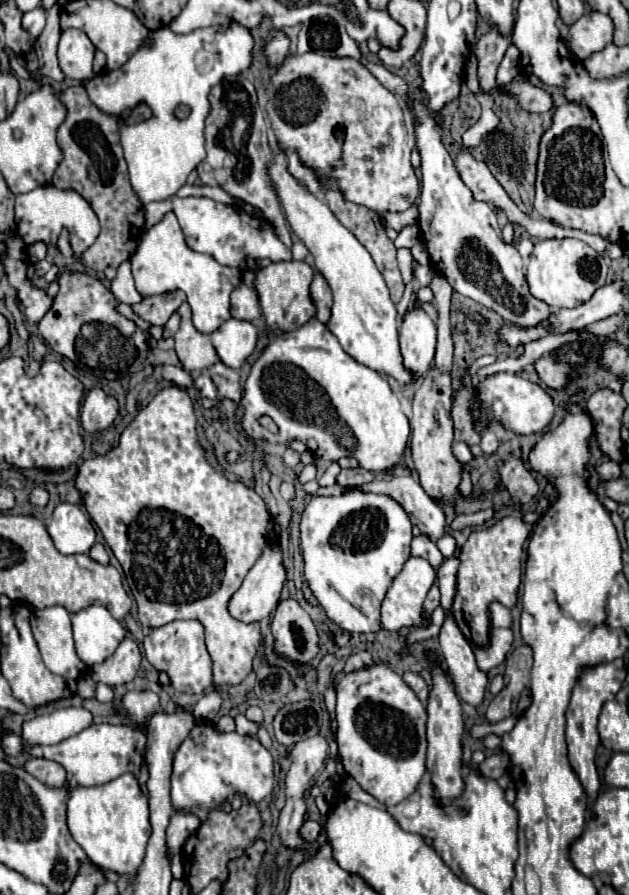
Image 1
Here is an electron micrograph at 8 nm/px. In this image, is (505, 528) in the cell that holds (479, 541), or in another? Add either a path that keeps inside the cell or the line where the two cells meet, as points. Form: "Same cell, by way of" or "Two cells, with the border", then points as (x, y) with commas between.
Same cell, by way of (504, 538)

